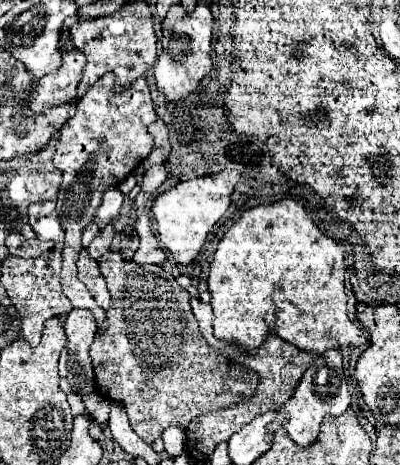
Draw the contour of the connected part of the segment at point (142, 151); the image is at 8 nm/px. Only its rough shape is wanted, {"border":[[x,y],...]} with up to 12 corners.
{"border":[[108,71],[78,99],[54,165],[66,231],[60,283],[106,311],[76,275],[102,193],[152,153],[146,77],[116,91]]}

